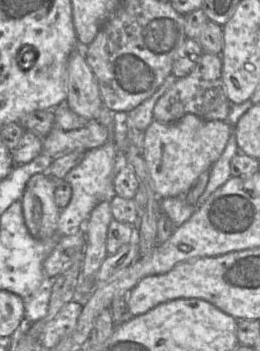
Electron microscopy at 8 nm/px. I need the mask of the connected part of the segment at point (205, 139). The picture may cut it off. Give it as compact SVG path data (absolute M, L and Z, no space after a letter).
M191 113L173 123L161 123L154 119L144 131L142 156L156 194L162 199L185 195L198 177L220 158L233 128L225 121L204 120Z

